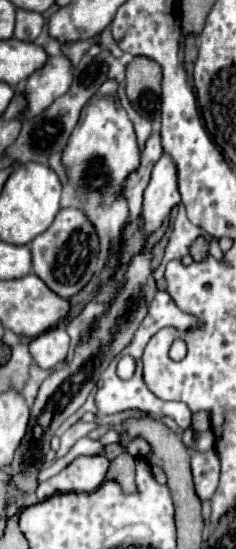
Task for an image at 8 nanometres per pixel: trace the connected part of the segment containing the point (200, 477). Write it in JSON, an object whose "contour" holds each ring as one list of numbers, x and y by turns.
{"contour":[[215,450,195,454,191,458,191,470,193,470,193,482,195,492,199,500,211,500,213,492,219,484,219,456]]}

